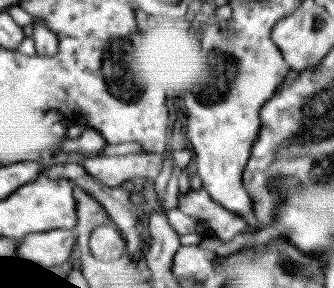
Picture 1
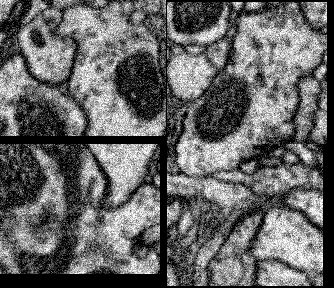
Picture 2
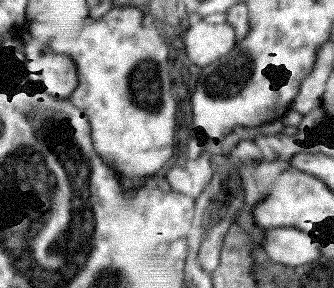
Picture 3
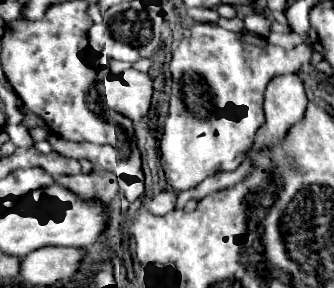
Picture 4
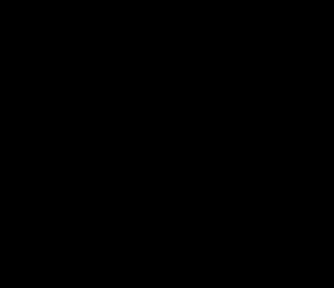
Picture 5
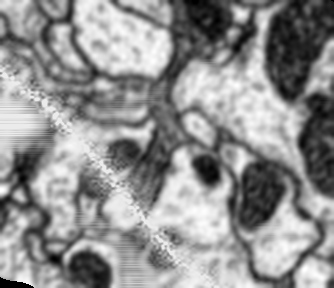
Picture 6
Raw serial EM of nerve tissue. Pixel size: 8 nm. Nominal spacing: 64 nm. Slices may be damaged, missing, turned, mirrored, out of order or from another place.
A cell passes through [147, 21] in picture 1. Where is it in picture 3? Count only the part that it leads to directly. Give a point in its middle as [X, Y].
[238, 16]

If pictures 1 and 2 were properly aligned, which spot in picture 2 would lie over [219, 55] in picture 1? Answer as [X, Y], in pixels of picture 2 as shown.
[136, 66]

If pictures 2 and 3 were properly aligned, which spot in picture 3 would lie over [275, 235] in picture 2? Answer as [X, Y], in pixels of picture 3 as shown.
[291, 201]

